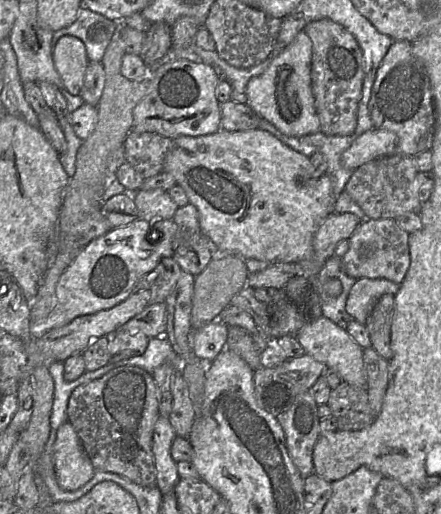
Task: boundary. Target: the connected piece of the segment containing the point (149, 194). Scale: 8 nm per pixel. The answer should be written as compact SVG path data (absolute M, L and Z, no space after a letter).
M139 189L130 194L132 194L138 209L139 218L146 221L172 219L178 209L168 191L162 189Z

